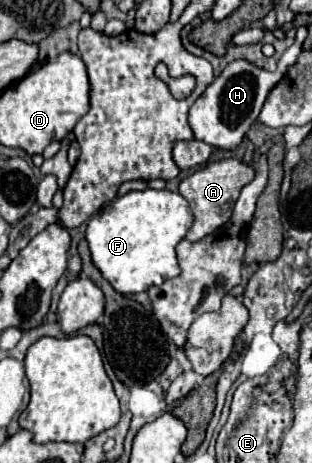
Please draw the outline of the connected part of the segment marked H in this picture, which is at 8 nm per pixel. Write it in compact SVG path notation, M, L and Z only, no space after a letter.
M286 53L286 57L280 61L278 69L274 73L260 69L244 59L228 63L222 73L206 87L206 91L194 101L188 113L188 123L194 131L194 137L208 143L216 149L236 149L244 135L250 131L254 121L258 119L262 105L270 93L270 89L280 81L282 73L292 65L292 55Z

